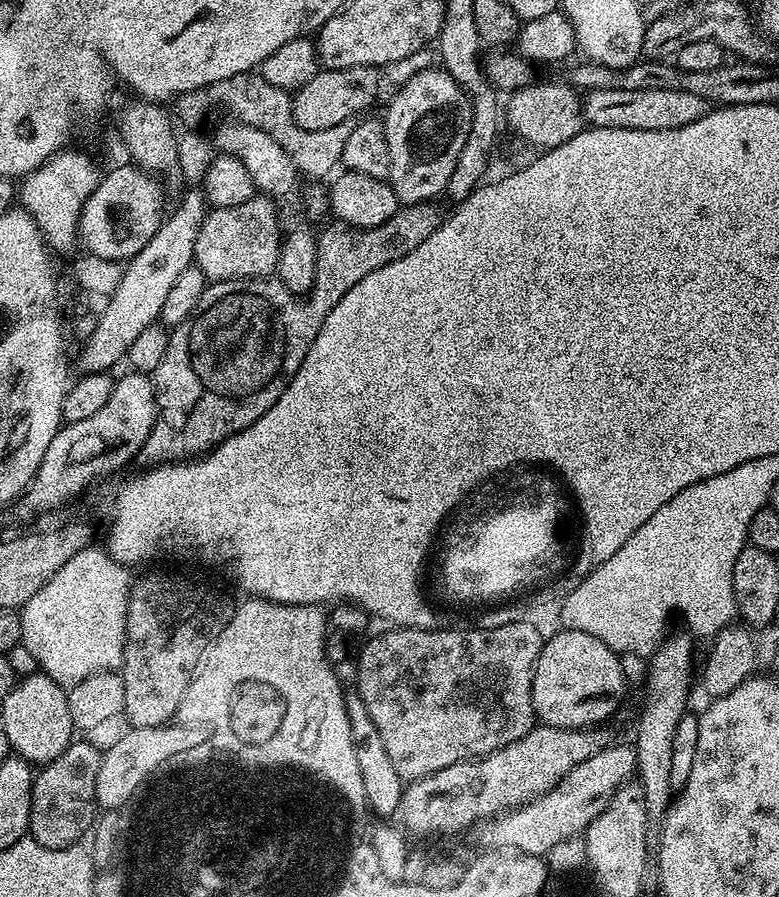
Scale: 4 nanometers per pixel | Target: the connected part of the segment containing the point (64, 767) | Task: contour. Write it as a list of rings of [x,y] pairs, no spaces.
[[[77,739],[68,749],[35,773],[32,781],[32,806],[30,826],[32,839],[51,848],[71,848],[84,831],[93,827],[98,812],[96,783],[102,757],[101,749]]]

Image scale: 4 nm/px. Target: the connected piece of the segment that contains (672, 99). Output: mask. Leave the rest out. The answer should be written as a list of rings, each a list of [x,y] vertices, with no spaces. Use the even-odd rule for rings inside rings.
[[[591,89],[583,97],[584,119],[594,128],[621,128],[622,130],[678,130],[678,126],[690,126],[709,111],[708,101],[686,90],[598,90]]]

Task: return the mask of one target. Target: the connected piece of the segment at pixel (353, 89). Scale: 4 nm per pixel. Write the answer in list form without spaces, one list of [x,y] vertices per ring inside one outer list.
[[[354,66],[353,68],[330,68],[317,71],[306,86],[296,89],[292,96],[294,120],[304,130],[326,130],[342,122],[359,117],[376,100],[380,92],[382,76],[376,68]]]

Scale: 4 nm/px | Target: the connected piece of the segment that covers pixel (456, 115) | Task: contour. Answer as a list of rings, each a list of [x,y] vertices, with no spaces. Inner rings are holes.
[[[431,66],[423,69],[420,73],[414,74],[404,84],[395,89],[396,97],[388,104],[388,113],[382,116],[384,121],[384,133],[386,134],[386,146],[390,146],[390,174],[387,181],[392,185],[394,194],[399,198],[401,205],[422,204],[425,202],[435,201],[436,196],[443,197],[445,195],[444,187],[446,182],[450,182],[450,174],[454,171],[454,166],[458,162],[458,154],[462,154],[462,146],[466,143],[466,134],[470,134],[470,122],[472,121],[472,103],[468,101],[468,96],[462,90],[462,86],[458,86],[458,82],[454,82],[454,78],[450,78],[450,74],[444,71],[443,67]]]

